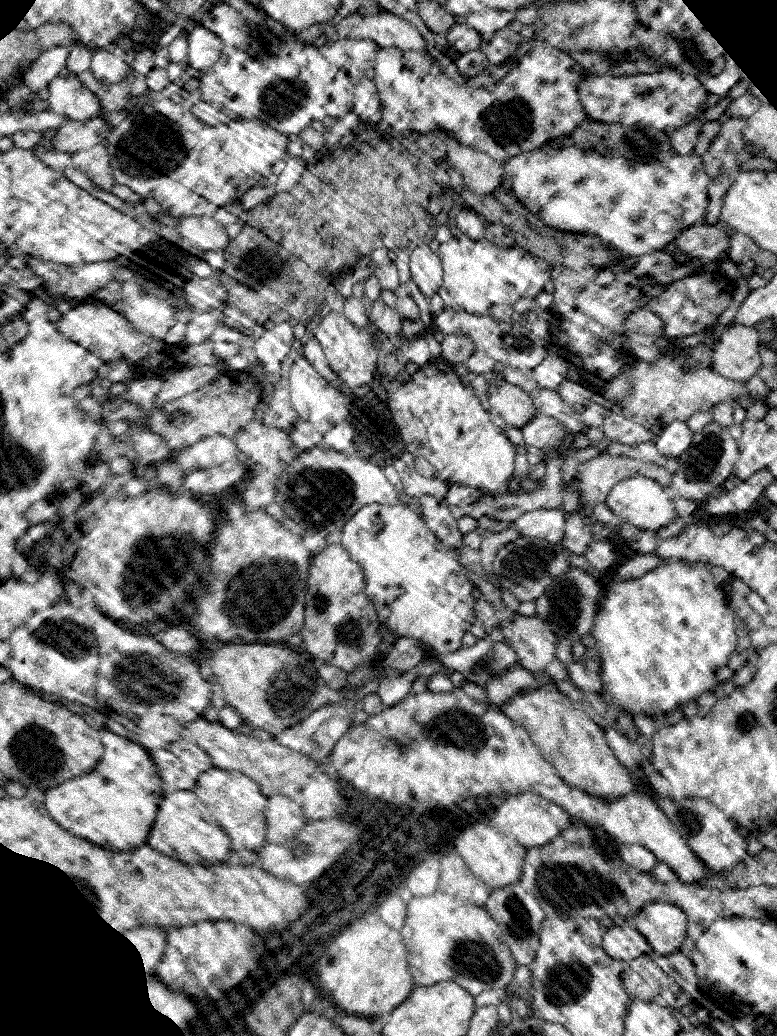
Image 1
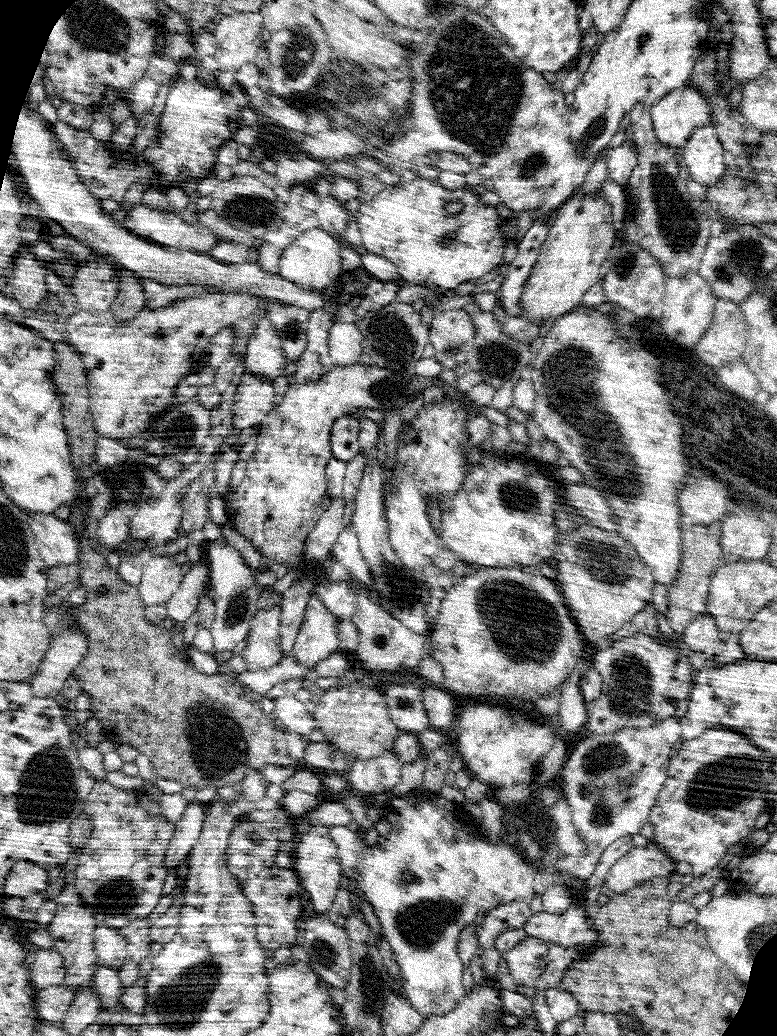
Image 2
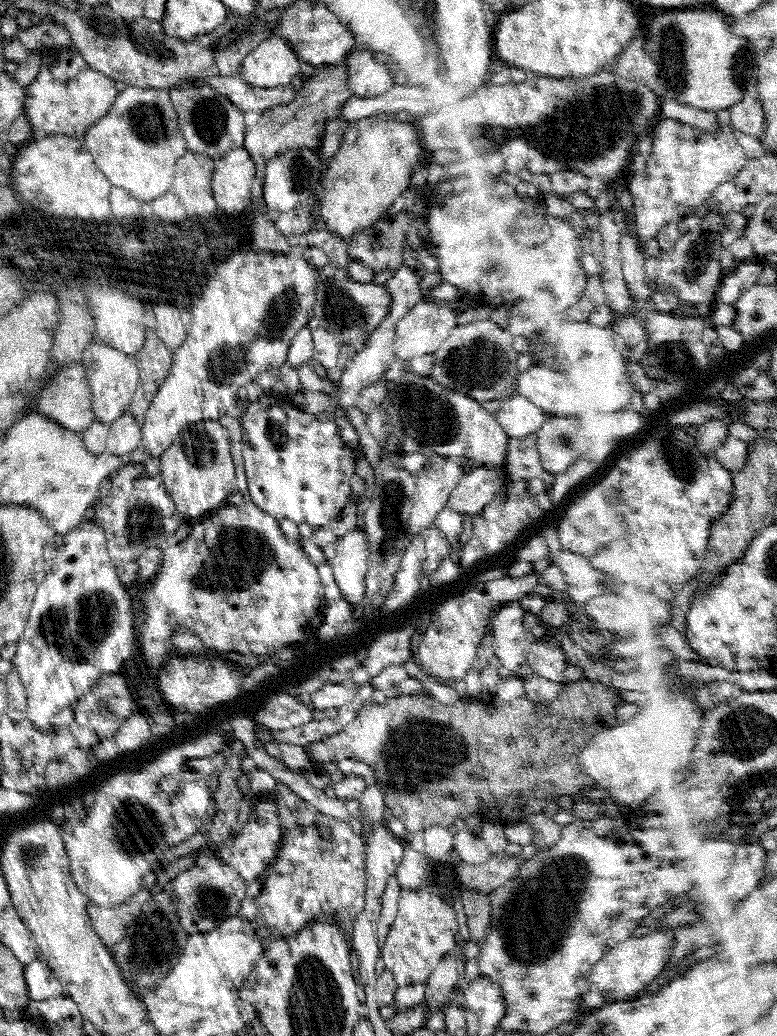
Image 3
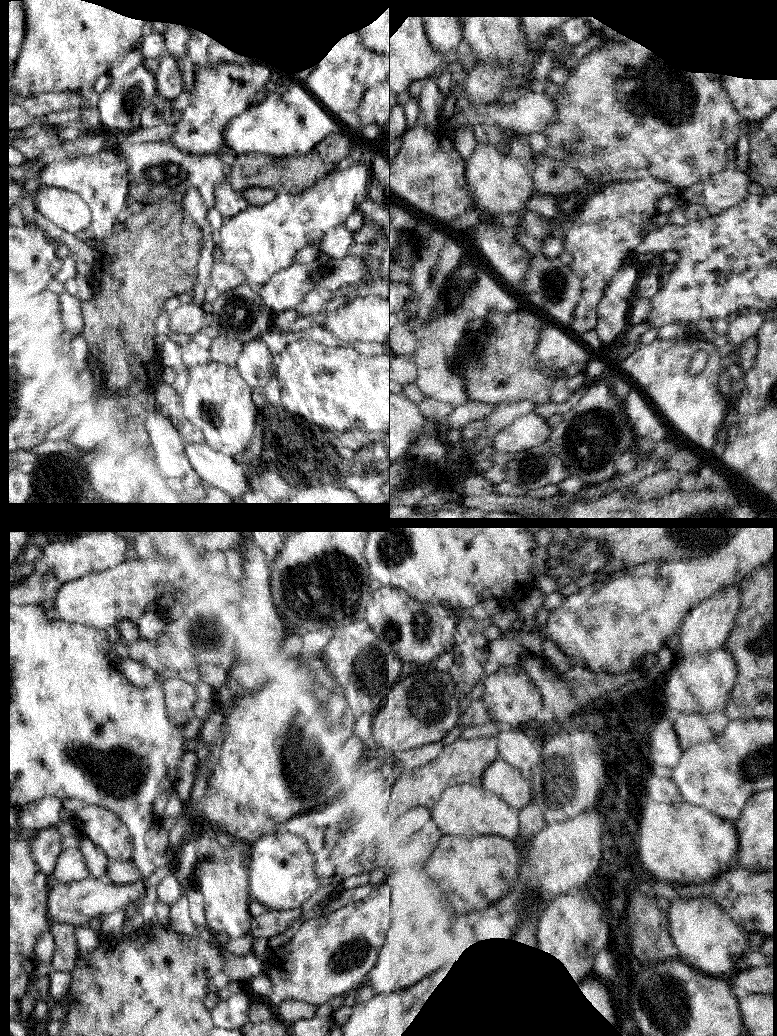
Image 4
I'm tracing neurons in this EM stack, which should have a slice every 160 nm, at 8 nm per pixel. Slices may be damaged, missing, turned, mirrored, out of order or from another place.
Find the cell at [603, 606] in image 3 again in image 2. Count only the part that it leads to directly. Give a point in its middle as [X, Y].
[114, 529]

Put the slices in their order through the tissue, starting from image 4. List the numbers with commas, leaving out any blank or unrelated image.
4, 1, 2, 3

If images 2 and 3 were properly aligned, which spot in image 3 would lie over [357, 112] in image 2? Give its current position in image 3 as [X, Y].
[655, 219]

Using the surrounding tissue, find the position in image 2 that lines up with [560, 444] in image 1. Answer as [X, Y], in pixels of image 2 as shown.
[272, 354]

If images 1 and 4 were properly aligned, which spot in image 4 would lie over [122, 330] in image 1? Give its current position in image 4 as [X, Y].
[94, 584]

